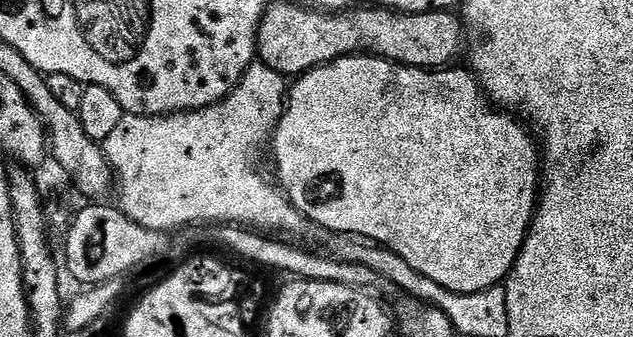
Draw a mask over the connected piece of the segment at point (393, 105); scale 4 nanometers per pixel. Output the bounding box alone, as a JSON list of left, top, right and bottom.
[271,55,543,293]

